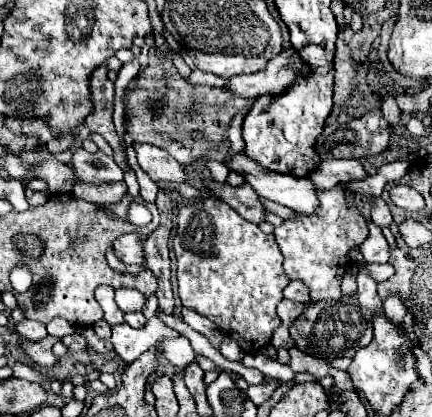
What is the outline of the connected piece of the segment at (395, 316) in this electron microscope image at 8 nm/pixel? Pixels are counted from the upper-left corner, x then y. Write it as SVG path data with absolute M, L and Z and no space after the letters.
M389 296L383 302L385 315L395 324L403 333L408 333L403 323L403 317L406 313L405 306L399 296Z

